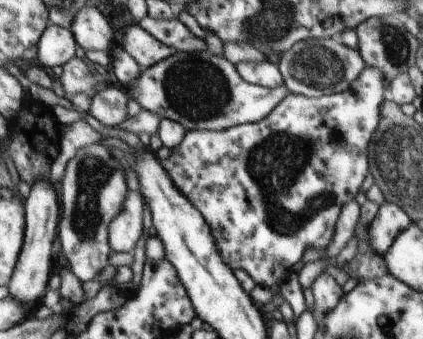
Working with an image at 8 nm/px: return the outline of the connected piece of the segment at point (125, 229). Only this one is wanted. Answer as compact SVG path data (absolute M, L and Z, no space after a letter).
M127 195L122 213L110 223L110 246L114 253L133 253L133 248L147 226L146 218L141 214L143 197Z

